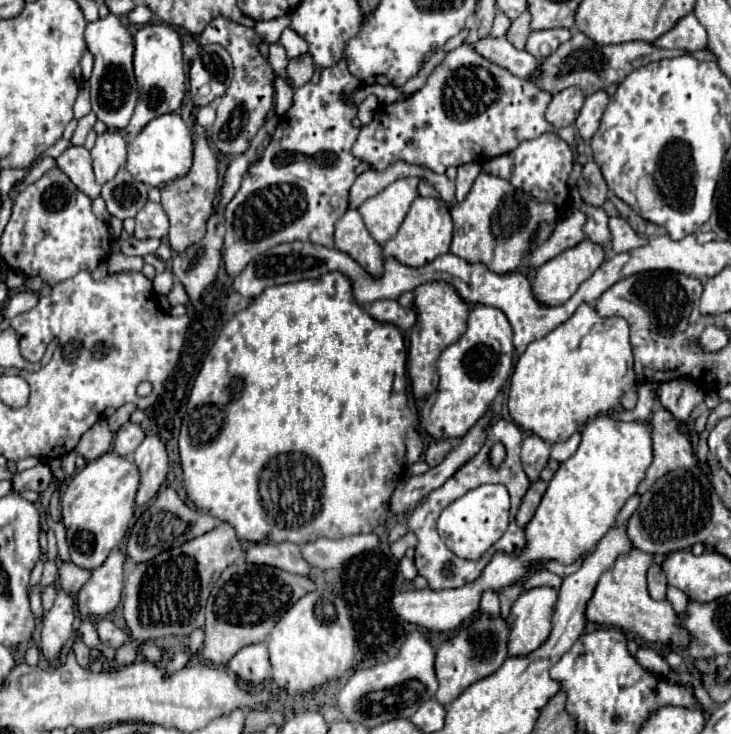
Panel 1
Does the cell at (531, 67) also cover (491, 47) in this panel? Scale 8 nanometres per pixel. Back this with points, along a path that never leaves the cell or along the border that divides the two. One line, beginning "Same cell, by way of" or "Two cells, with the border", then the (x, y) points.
Same cell, by way of (512, 55)

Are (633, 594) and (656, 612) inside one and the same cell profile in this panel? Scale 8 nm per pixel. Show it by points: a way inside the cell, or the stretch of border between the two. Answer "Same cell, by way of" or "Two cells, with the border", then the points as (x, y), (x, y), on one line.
Same cell, by way of (644, 601)

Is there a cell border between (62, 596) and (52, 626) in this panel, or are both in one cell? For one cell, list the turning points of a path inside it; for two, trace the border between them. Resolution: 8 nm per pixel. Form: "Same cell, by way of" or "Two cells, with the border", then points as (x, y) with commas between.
Same cell, by way of (60, 611)

